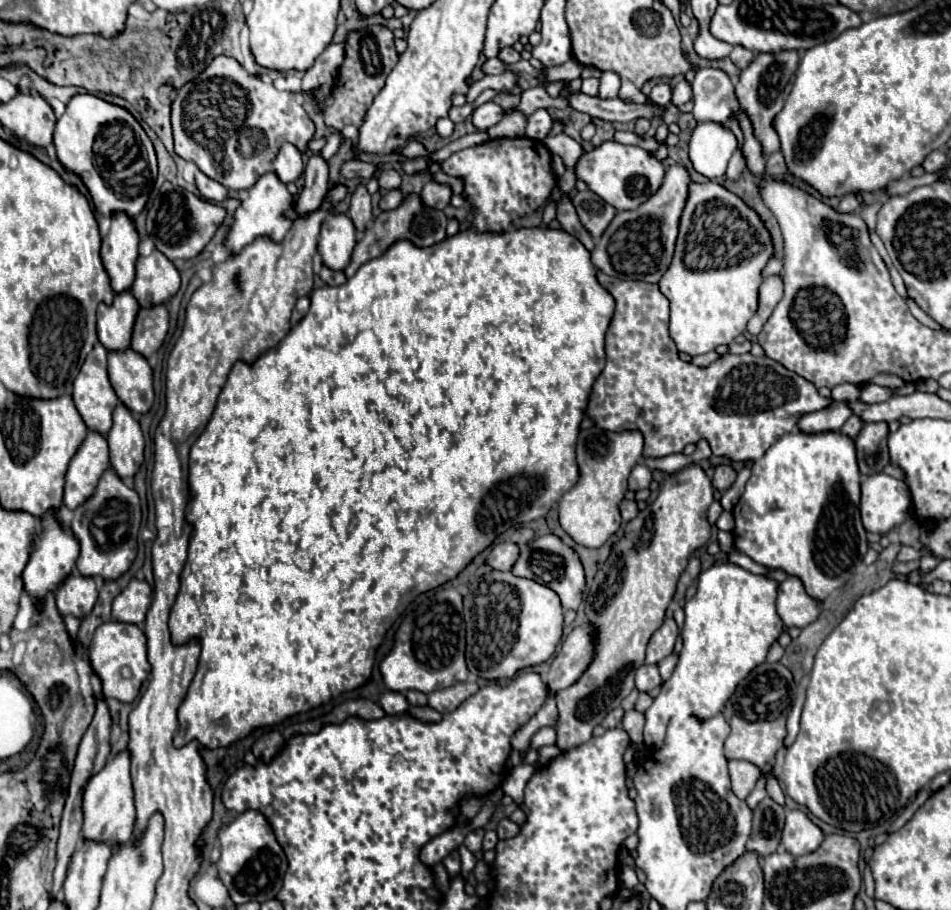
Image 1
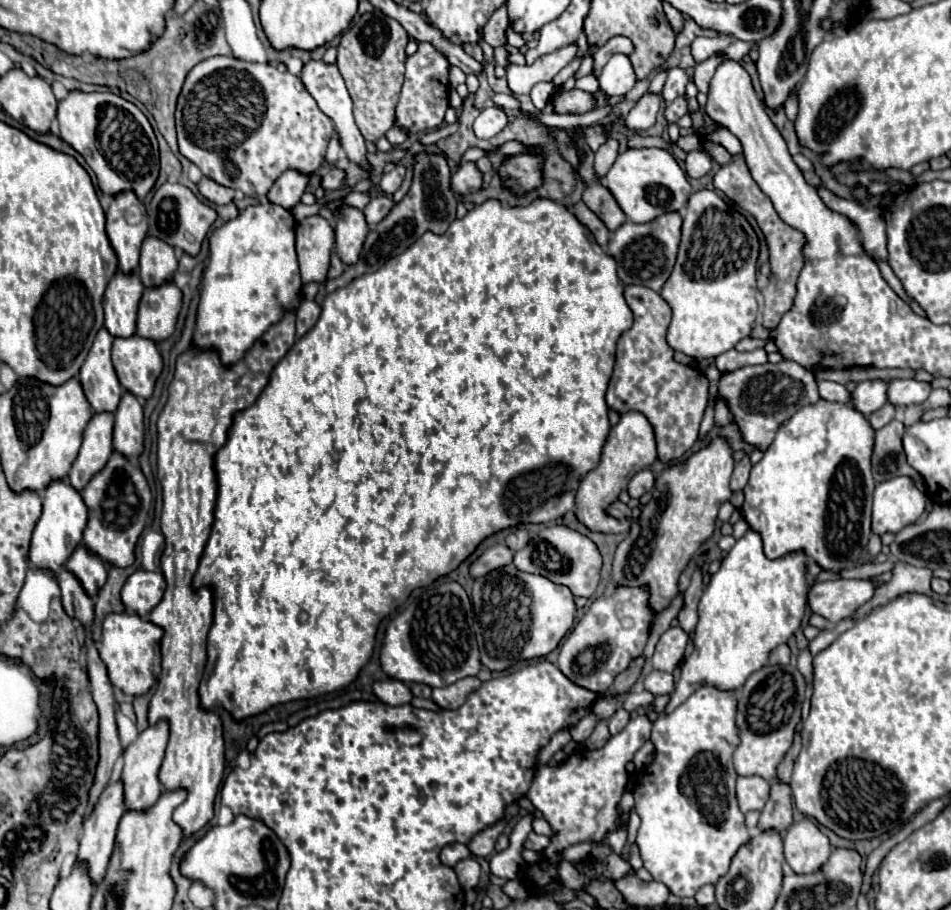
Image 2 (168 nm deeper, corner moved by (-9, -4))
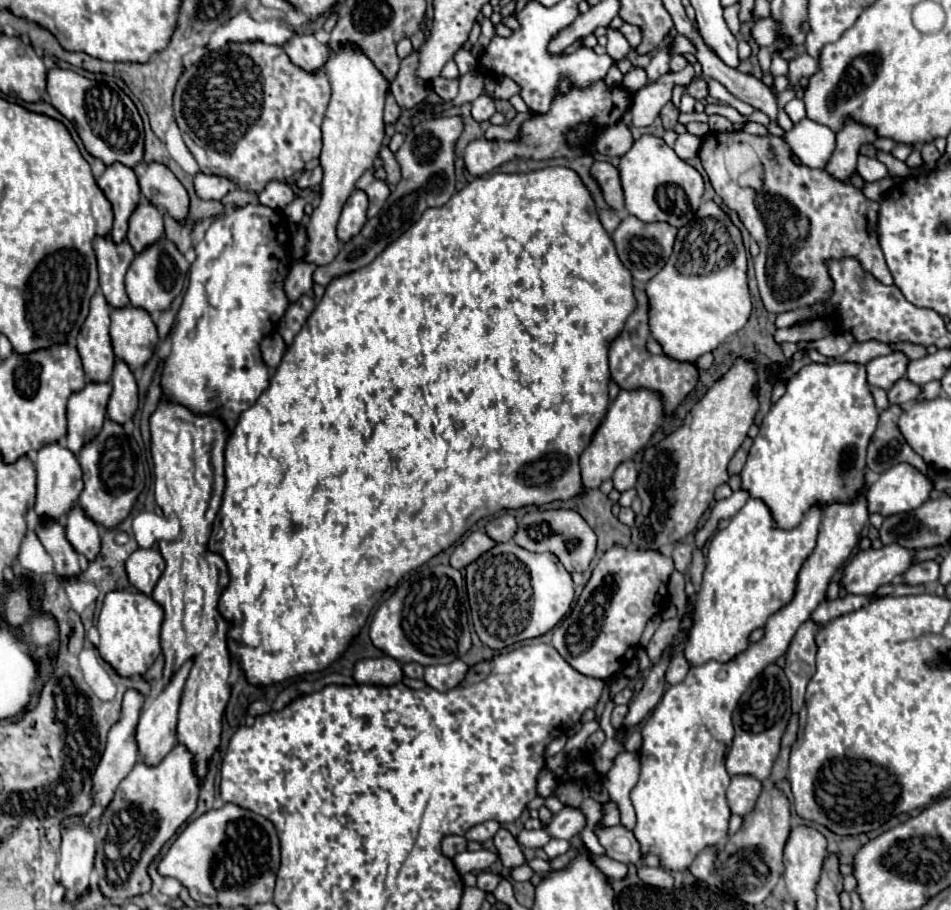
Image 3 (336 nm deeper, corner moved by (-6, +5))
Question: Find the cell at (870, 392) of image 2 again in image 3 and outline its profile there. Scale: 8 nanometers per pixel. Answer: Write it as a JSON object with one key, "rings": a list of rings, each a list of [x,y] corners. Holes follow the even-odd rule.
{"rings":[[[892,352],[890,356],[878,356],[866,364],[868,384],[888,390],[896,380],[900,380],[906,374],[906,356],[902,352]]]}

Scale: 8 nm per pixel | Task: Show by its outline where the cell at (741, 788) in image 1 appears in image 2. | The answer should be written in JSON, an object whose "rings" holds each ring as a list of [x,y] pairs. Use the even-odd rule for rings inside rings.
{"rings":[[[737,777],[737,801],[743,813],[761,811],[769,797],[769,783],[763,777]]]}

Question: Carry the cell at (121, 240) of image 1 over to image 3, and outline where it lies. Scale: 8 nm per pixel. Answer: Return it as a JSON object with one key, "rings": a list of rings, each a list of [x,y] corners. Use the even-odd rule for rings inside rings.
{"rings":[[[112,164],[106,168],[102,178],[98,180],[100,190],[112,204],[114,212],[114,228],[112,228],[112,240],[116,244],[126,240],[128,234],[128,222],[132,212],[140,204],[140,186],[134,170],[126,168],[124,164]]]}

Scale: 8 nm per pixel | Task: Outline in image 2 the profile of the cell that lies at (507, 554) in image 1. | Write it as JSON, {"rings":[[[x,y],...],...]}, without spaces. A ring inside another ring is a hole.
{"rings":[[[493,545],[489,549],[485,549],[471,565],[469,565],[469,573],[471,577],[483,577],[485,573],[499,569],[503,565],[509,565],[513,561],[513,551],[507,545]]]}

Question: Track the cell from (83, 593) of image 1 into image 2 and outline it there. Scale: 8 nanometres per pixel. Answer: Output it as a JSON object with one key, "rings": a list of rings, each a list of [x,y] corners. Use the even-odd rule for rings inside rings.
{"rings":[[[79,545],[67,565],[65,565],[71,573],[75,573],[75,577],[85,585],[85,591],[89,595],[95,595],[99,591],[99,587],[105,583],[107,577],[107,565],[101,557],[97,557],[95,553],[91,553],[85,545]]]}

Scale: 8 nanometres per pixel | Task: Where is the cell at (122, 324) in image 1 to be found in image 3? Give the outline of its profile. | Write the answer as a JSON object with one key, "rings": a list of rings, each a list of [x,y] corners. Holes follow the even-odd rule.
{"rings":[[[96,236],[94,250],[98,258],[98,274],[100,274],[100,288],[106,302],[112,308],[126,308],[130,304],[126,296],[124,276],[134,260],[134,250],[130,248],[128,240],[122,244],[114,244],[110,238]]]}

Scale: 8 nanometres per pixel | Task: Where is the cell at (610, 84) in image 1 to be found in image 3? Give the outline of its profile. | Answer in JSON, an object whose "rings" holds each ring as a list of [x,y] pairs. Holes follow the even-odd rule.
{"rings":[[[608,28],[608,34],[606,36],[608,36],[608,44],[606,44],[608,56],[614,62],[624,60],[628,56],[628,52],[630,52],[630,44],[626,42],[626,38],[618,30],[612,30],[612,28]]]}

